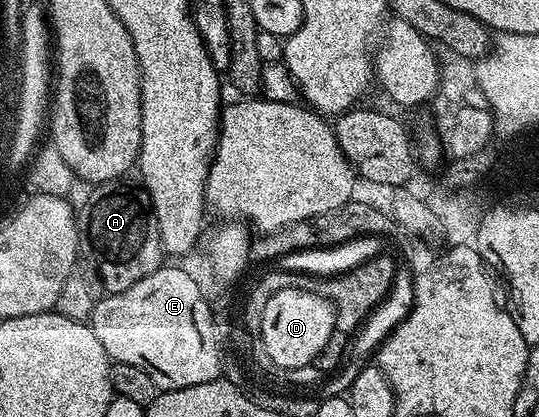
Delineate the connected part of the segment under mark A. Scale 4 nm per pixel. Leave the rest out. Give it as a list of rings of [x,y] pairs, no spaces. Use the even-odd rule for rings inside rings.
[[[112,179],[109,183],[100,183],[90,188],[87,200],[77,211],[79,225],[79,249],[88,255],[90,266],[94,267],[103,283],[104,292],[114,293],[137,285],[149,273],[158,271],[165,263],[165,252],[161,245],[161,233],[157,229],[157,217],[151,208],[151,198],[147,190],[138,182],[127,183],[123,179]]]

